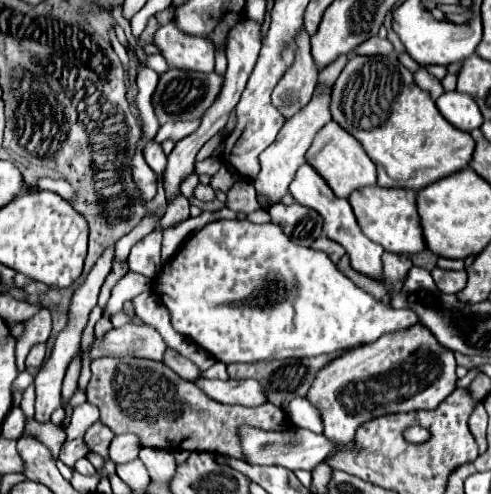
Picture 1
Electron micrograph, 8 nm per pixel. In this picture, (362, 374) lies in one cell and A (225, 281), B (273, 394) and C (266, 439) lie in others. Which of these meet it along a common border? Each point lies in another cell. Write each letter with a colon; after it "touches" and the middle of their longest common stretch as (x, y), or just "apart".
A: touches (383, 334)
B: touches (321, 368)
C: touches (330, 439)

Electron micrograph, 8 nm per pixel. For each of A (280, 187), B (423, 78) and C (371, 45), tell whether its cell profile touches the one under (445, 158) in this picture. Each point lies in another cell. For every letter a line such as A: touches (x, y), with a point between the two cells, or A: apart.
A: touches (330, 104)
B: touches (421, 88)
C: touches (372, 55)

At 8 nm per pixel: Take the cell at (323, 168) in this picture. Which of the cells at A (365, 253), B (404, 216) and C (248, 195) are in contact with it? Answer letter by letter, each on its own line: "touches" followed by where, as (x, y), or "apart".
A: touches (325, 182)
B: touches (359, 188)
C: apart

